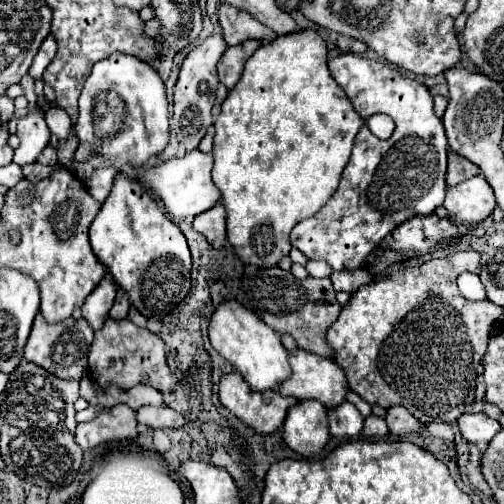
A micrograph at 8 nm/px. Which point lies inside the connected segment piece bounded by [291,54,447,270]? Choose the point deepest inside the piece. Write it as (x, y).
(386, 182)

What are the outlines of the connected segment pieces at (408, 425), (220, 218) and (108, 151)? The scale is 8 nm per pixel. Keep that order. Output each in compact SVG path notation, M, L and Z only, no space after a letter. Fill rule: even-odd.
M391 406L391 408L387 408L385 422L387 422L389 432L393 436L403 436L403 434L419 432L419 428L421 428L421 424L403 406Z
M217 204L217 206L213 206L213 210L207 210L207 212L199 214L199 216L195 216L193 228L197 232L201 232L213 248L221 250L225 246L225 238L227 238L223 204Z
M123 52L99 60L93 66L93 72L81 92L75 130L79 142L91 144L93 148L97 148L101 158L113 162L113 166L101 170L103 174L97 172L99 178L91 178L87 182L89 194L97 202L103 202L103 198L107 198L111 190L113 176L121 172L123 164L141 166L149 158L165 150L169 142L169 110L165 98L165 84L159 78L157 70L139 60L137 56Z

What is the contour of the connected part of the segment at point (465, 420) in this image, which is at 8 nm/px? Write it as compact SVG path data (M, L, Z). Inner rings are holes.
M479 412L479 414L461 414L457 418L457 426L459 426L461 436L467 442L485 442L485 444L501 428L501 424L497 420L485 416L483 412Z

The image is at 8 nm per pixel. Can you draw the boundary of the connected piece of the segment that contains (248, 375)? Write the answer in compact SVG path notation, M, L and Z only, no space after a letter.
M223 300L213 310L213 314L209 318L207 334L209 334L211 346L221 356L225 356L237 372L243 374L245 382L253 390L257 390L257 392L277 390L279 382L289 378L289 374L291 374L289 352L281 346L279 334L275 330L271 330L269 326L265 326L265 322L255 312L251 312L237 300Z

